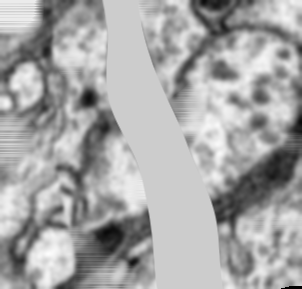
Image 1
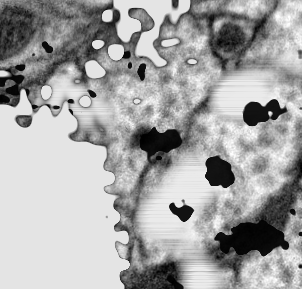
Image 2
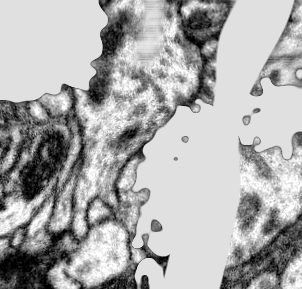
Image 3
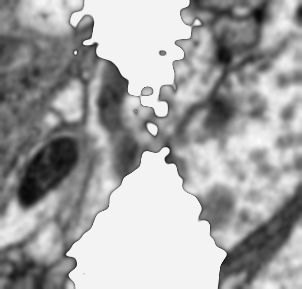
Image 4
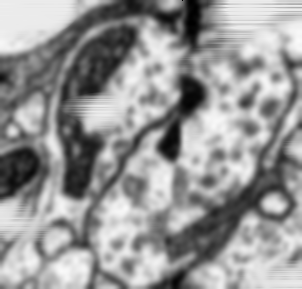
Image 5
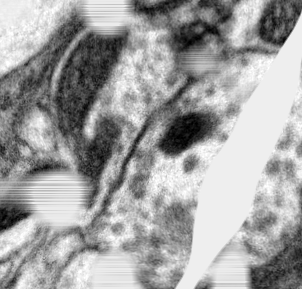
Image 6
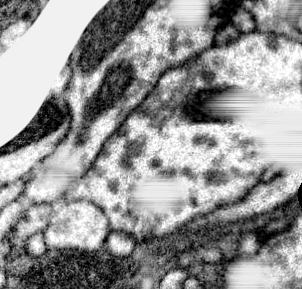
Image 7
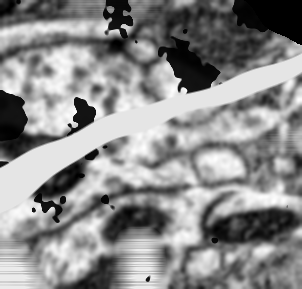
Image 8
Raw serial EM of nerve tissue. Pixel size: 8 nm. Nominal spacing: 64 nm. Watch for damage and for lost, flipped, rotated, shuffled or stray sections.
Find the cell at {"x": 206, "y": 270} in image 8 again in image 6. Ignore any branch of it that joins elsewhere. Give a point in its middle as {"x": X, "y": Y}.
{"x": 38, "y": 132}

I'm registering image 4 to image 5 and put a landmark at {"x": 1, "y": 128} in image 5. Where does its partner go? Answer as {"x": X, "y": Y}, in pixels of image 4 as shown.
{"x": 44, "y": 119}

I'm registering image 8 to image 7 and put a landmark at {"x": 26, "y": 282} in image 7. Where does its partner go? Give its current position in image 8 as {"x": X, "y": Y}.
{"x": 254, "y": 52}

